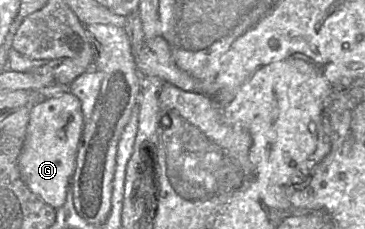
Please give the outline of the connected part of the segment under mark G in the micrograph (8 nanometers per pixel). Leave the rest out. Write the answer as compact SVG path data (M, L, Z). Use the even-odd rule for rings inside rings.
M71 93L46 99L31 110L18 167L29 190L55 210L66 201L85 124L81 102Z

